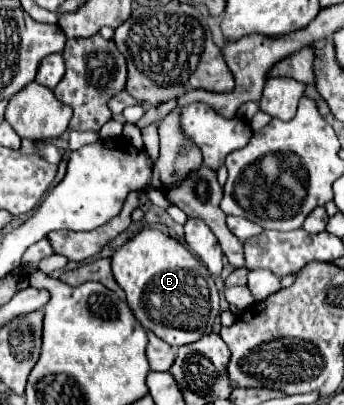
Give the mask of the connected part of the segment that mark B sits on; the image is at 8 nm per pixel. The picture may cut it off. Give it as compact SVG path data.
M145 227L137 236L127 240L111 258L113 276L127 296L127 304L145 330L151 330L161 340L179 348L183 344L197 342L201 336L211 334L213 322L219 316L217 286L201 260L197 260L181 242L155 228Z

